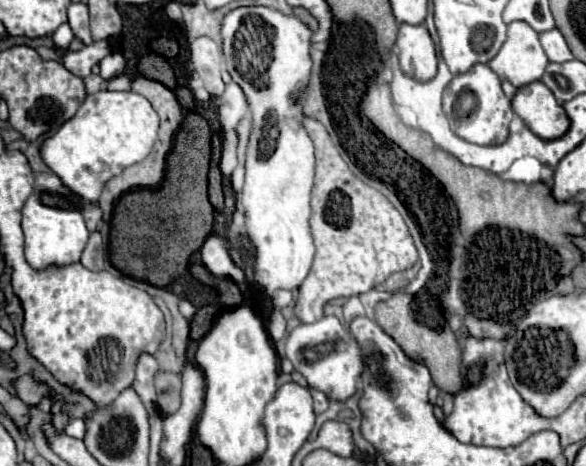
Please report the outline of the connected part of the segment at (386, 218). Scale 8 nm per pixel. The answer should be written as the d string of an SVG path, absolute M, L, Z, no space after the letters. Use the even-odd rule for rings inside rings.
M304 120L306 132L316 146L316 180L312 188L312 236L316 244L314 264L296 300L296 316L310 324L324 316L322 308L332 298L364 294L382 284L390 274L408 270L416 264L418 252L400 212L382 196L350 172L326 128L318 120Z

